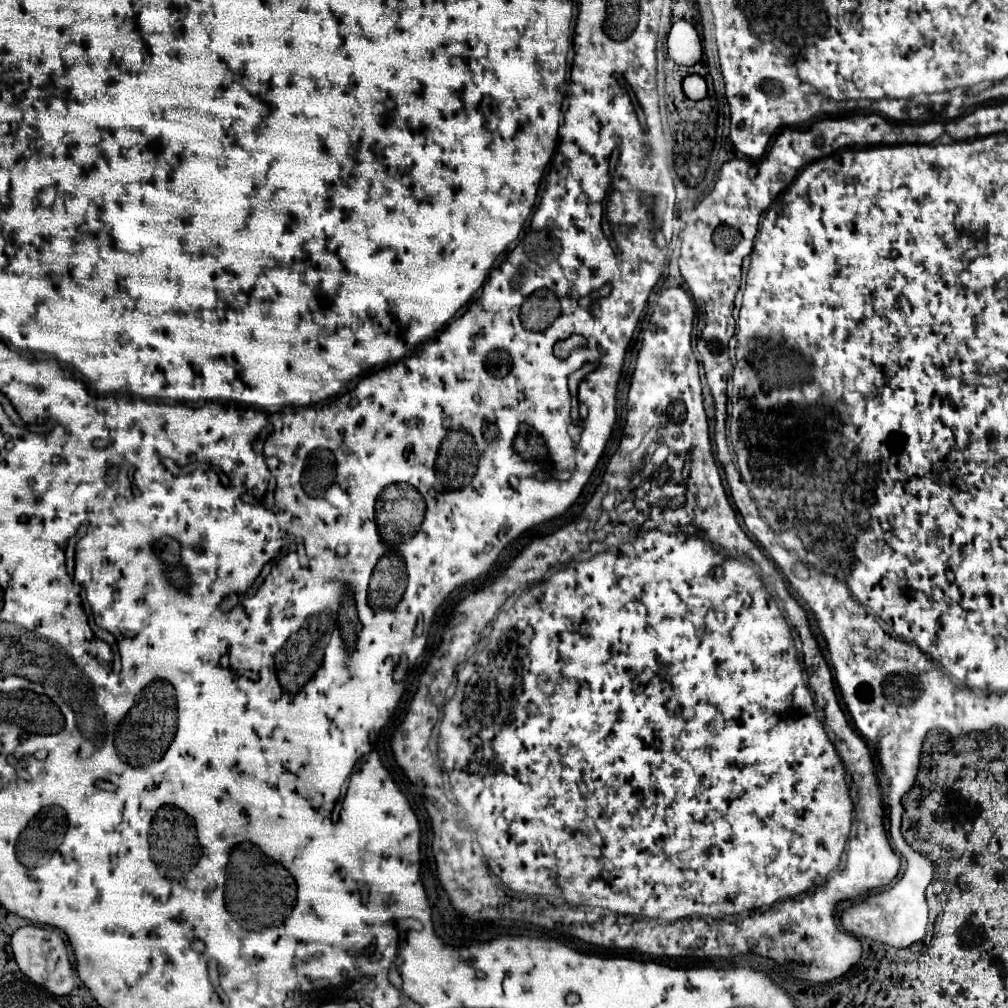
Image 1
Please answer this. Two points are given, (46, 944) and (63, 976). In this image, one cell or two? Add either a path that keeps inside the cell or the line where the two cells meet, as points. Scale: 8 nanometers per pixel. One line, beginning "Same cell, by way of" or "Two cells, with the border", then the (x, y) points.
Same cell, by way of (53, 975)

